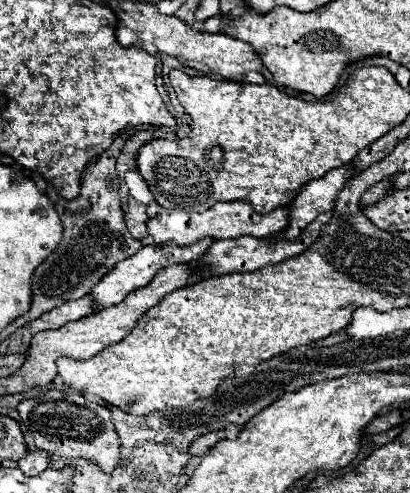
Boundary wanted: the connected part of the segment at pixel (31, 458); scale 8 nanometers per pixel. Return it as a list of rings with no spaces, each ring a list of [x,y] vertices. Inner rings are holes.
[[[29,444],[29,454],[25,458],[21,458],[17,464],[19,464],[19,470],[23,470],[23,474],[37,476],[49,468],[49,454],[45,454],[43,450],[37,450],[33,444]]]

